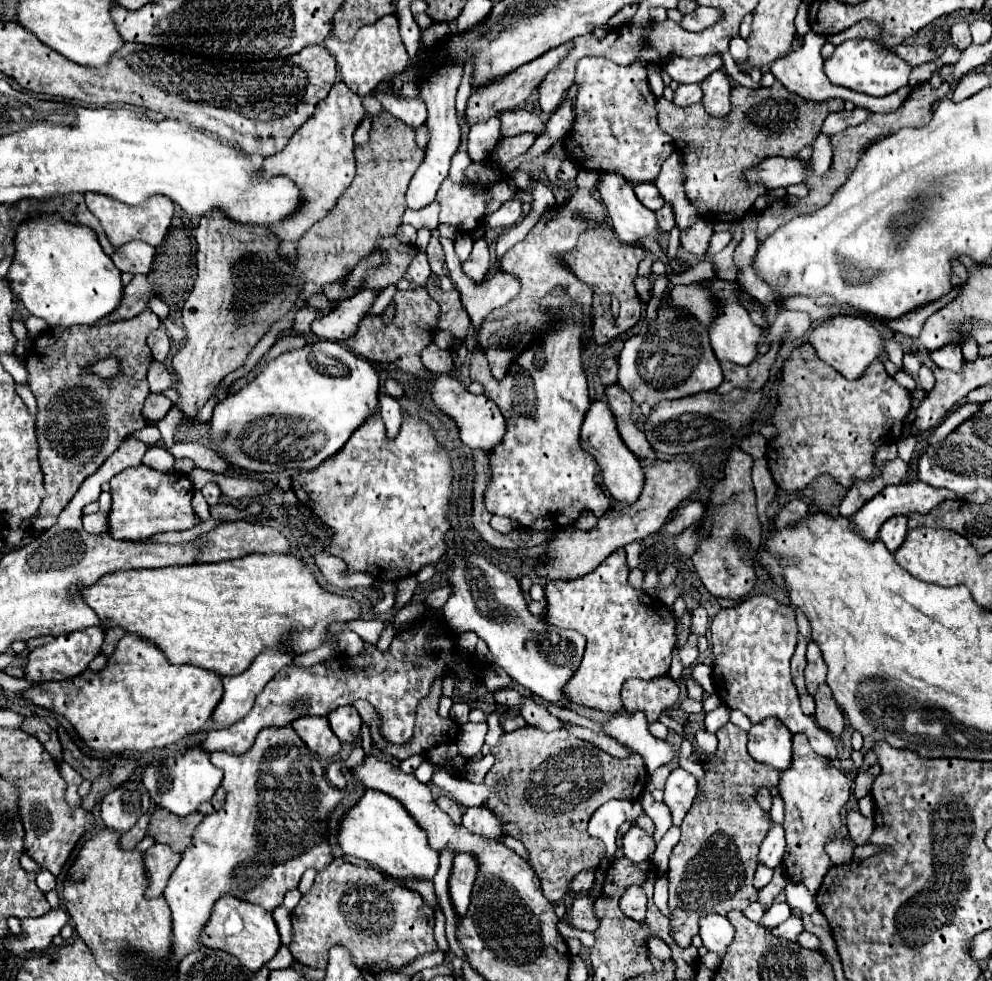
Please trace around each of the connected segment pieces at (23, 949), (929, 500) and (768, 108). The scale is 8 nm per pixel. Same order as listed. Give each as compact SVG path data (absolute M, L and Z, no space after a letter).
M50 909L42 917L22 919L22 933L20 935L6 935L4 949L12 955L22 955L30 951L44 951L52 937L60 933L60 929L68 923L68 913L64 909Z
M912 481L912 483L900 483L900 485L890 485L884 491L880 491L874 499L870 499L870 503L866 503L866 507L862 507L862 511L858 511L852 521L854 527L858 529L860 535L864 535L866 539L876 539L878 537L878 529L882 527L882 523L894 515L910 515L910 513L930 513L938 503L946 501L946 499L960 499L958 495L954 495L952 491L946 489L938 489L938 487L930 487L928 483L922 481Z
M776 81L772 87L762 89L748 89L742 85L734 85L732 89L732 111L722 117L710 117L702 103L694 103L690 107L676 107L674 103L666 101L664 97L656 97L656 111L658 111L658 123L662 131L666 131L672 139L676 149L682 153L682 171L684 171L684 193L690 199L690 203L696 207L698 217L706 223L736 223L742 221L744 215L752 209L754 201L766 193L762 185L746 185L742 183L742 173L756 163L760 163L766 157L782 155L782 157L794 157L802 147L806 147L812 141L812 133L818 133L824 119L832 111L842 111L844 101L830 99L830 101L806 101L800 95L790 93L780 81Z

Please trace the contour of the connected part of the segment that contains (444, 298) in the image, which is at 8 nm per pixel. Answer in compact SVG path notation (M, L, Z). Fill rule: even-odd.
M436 275L428 277L426 289L440 305L438 327L450 331L456 339L464 339L464 335L468 335L468 331L470 331L470 319L466 315L466 309L462 307L458 291L456 289L442 291L440 287L436 287Z

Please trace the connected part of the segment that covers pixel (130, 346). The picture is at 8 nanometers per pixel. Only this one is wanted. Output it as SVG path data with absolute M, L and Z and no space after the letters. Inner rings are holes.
M146 309L142 315L128 321L82 325L66 331L48 329L48 335L34 341L26 359L26 371L28 385L38 403L36 443L46 485L46 497L42 499L36 515L30 519L34 531L44 533L50 529L82 481L118 449L126 435L146 425L142 419L142 403L150 393L146 371L152 363L146 337L158 327L160 319ZM106 357L116 357L120 363L120 371L112 379L102 379L88 371L92 363Z

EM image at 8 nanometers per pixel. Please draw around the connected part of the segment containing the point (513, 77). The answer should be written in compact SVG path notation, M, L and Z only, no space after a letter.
M564 43L564 45L548 51L546 55L542 55L542 59L536 59L534 63L526 63L526 67L518 67L518 71L512 71L510 75L506 75L506 79L498 79L498 83L490 83L490 87L482 87L482 91L474 91L466 105L466 115L464 115L466 123L474 125L474 123L486 121L490 117L502 115L502 111L518 109L528 99L528 95L542 83L546 73L552 71L560 63L560 59L570 51L570 47L572 47L572 43Z

